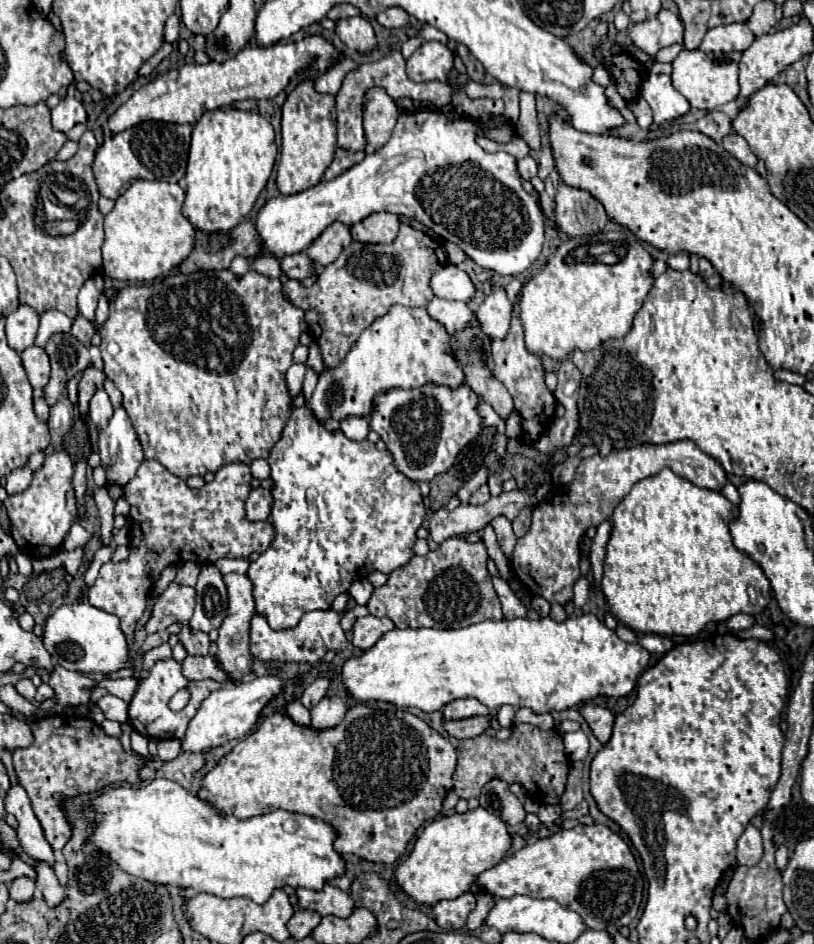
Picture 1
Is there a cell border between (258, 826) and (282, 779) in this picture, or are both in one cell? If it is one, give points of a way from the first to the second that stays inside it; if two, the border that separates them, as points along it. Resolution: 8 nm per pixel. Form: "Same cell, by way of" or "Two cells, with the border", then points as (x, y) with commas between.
Two cells, with the border (221, 813), (233, 814), (236, 818), (244, 820), (262, 814), (269, 814), (276, 810), (287, 810), (288, 812), (308, 816)

